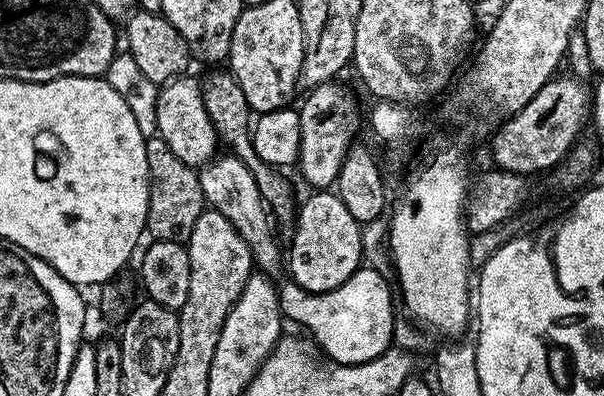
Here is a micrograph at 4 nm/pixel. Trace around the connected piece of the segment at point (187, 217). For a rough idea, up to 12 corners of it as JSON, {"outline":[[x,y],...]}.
{"outline":[[147,139],[146,234],[186,244],[205,209],[199,172]]}

